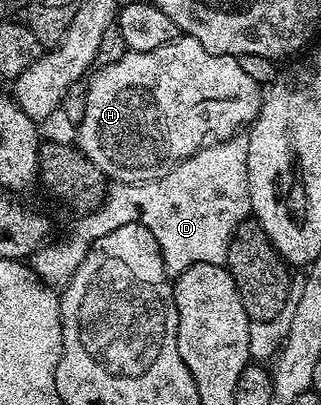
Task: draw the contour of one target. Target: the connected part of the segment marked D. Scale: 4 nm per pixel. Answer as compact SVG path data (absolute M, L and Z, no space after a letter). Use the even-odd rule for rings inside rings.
M237 135L226 141L218 141L214 145L205 145L197 153L175 165L166 175L153 181L141 181L139 185L113 184L107 190L107 197L101 205L92 213L83 214L79 218L80 222L69 231L68 237L62 238L61 241L53 240L51 243L46 243L37 253L33 253L30 267L49 289L63 290L87 255L88 248L97 239L135 221L145 225L154 235L164 260L164 270L170 275L178 275L194 263L224 265L228 260L228 244L234 231L242 222L249 220L251 211L252 204L248 190L248 139L247 136Z

